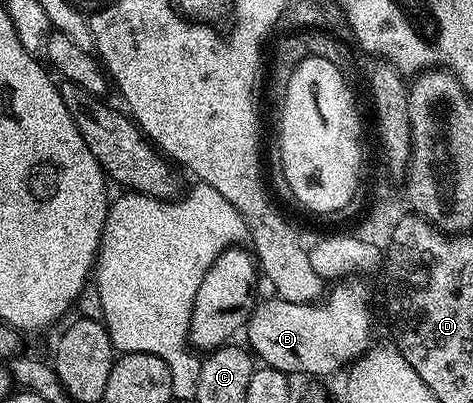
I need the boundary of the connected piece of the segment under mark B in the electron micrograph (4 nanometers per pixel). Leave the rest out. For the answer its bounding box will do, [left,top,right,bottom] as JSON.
[245,279,371,377]

